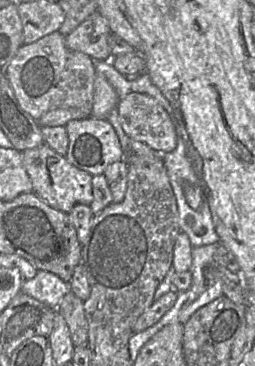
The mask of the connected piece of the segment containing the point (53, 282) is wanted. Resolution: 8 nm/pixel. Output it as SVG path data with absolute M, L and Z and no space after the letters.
M39 270L34 278L24 280L21 292L57 308L62 298L70 292L70 286L59 276Z

